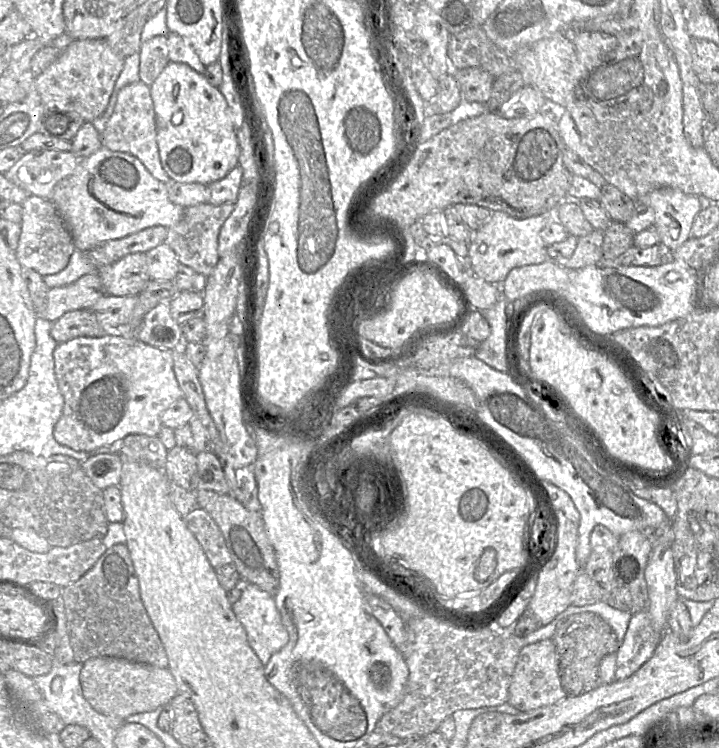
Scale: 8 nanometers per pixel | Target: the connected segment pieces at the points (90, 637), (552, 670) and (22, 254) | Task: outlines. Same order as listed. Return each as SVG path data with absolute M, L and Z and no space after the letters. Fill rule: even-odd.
M125 543L108 548L80 579L63 587L58 602L65 612L74 662L114 657L168 668L166 651L142 603L139 581Z
M552 639L523 646L520 650L511 684L508 703L520 712L527 712L544 706L554 705L568 695L564 691L559 674L559 659Z
M30 195L22 204L21 234L15 255L22 268L30 268L41 276L57 274L69 263L76 250L72 235L50 199Z

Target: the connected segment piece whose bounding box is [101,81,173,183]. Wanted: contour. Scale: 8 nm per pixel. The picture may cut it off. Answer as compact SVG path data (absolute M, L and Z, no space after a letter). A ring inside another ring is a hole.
M137 81L124 86L118 93L114 111L101 133L102 145L112 151L126 152L137 157L157 180L173 181L162 167L157 144L157 126L150 86Z

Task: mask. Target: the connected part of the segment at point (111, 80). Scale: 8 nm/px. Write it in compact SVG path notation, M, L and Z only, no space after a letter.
M105 39L74 40L59 57L35 77L35 86L47 110L78 113L93 122L106 110L124 67L124 57L115 53Z

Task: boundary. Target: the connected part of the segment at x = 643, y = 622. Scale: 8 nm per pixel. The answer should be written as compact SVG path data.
M647 610L632 614L623 642L616 652L615 681L622 681L635 673L653 655L661 639Z

